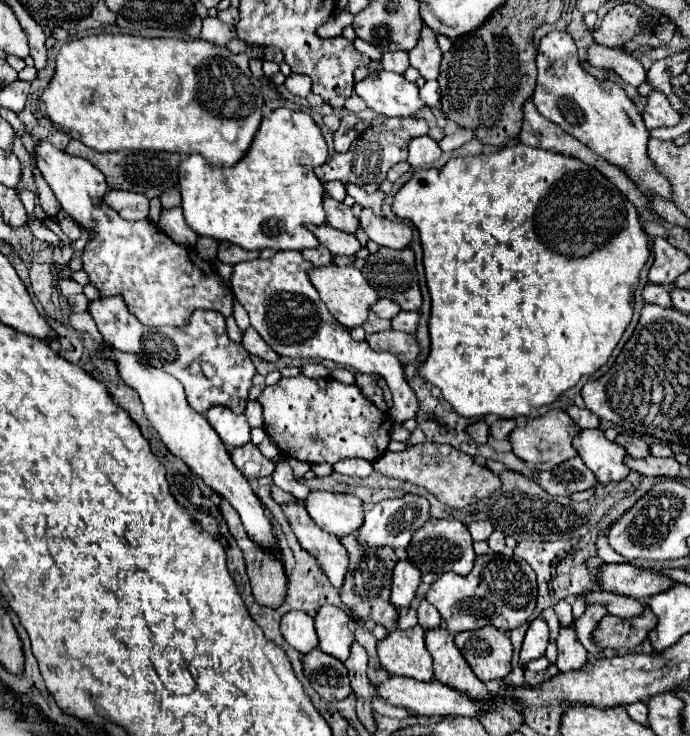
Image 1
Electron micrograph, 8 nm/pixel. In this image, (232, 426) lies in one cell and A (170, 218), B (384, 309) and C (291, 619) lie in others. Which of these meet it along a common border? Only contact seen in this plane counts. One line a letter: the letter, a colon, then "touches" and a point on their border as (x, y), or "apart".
A: apart
B: apart
C: apart

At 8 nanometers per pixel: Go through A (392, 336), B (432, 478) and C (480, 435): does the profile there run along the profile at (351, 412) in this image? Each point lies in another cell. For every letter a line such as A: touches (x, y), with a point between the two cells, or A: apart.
A: apart
B: touches (380, 456)
C: apart

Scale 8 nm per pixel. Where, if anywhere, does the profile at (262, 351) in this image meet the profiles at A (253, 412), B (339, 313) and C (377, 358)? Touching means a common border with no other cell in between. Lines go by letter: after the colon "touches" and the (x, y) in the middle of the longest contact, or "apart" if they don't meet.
A: apart
B: apart
C: touches (265, 342)

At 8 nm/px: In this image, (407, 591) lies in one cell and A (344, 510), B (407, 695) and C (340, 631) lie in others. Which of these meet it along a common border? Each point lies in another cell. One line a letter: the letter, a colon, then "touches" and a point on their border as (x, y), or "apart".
A: apart
B: apart
C: apart

